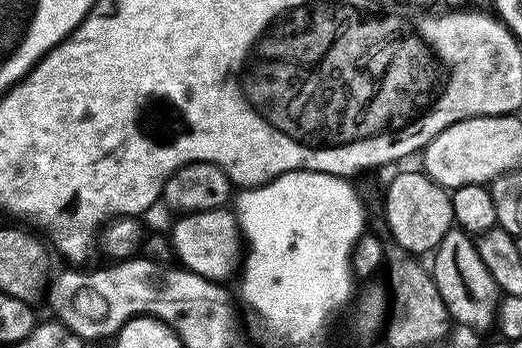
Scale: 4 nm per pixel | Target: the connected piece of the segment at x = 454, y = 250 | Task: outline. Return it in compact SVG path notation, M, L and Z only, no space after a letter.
M454 227L444 236L430 260L432 279L451 320L457 326L465 325L468 329L484 329L488 324L491 326L497 310L498 286L480 258L477 242L464 230Z

